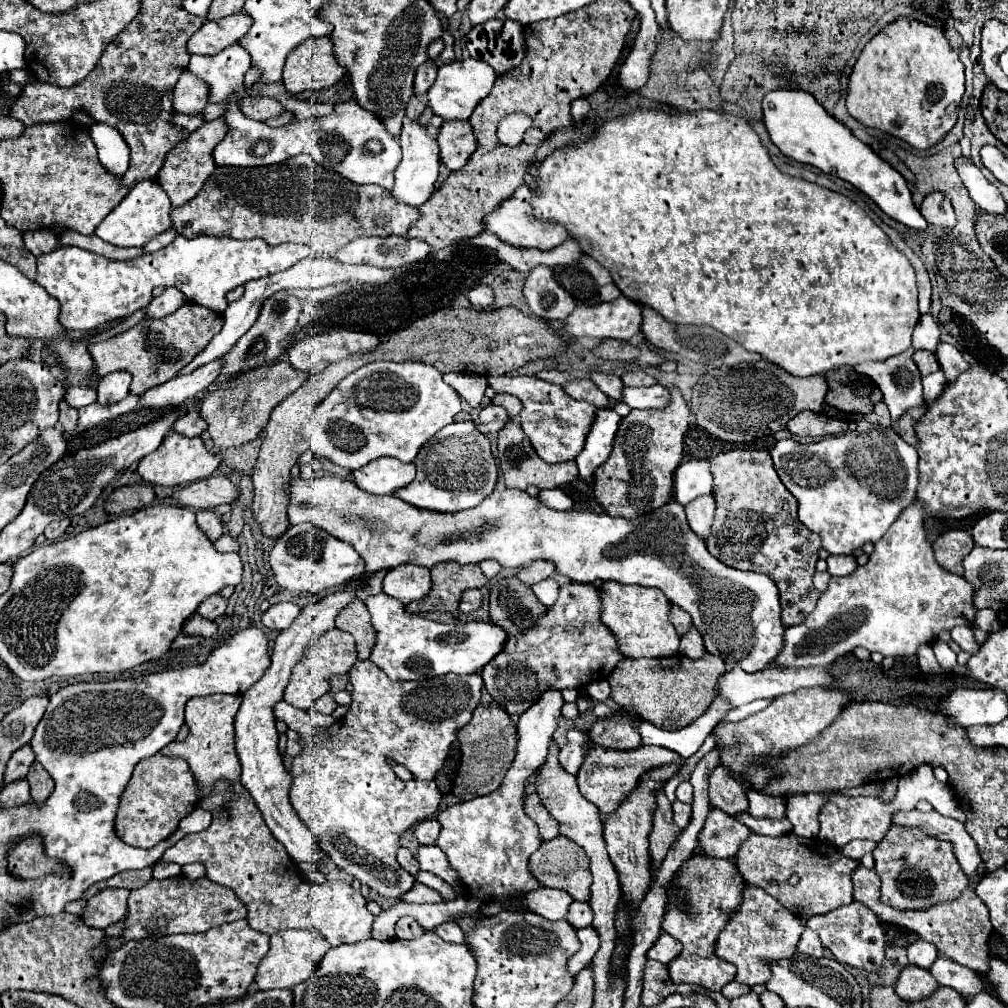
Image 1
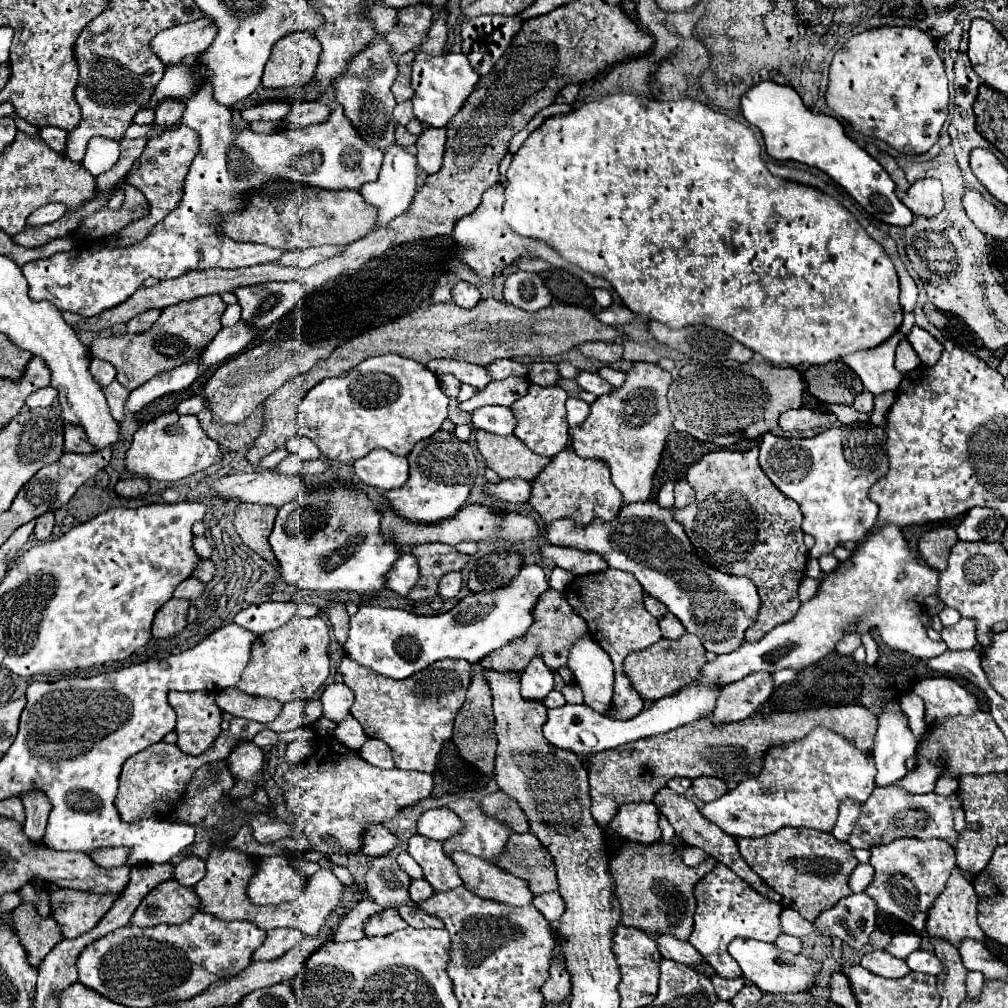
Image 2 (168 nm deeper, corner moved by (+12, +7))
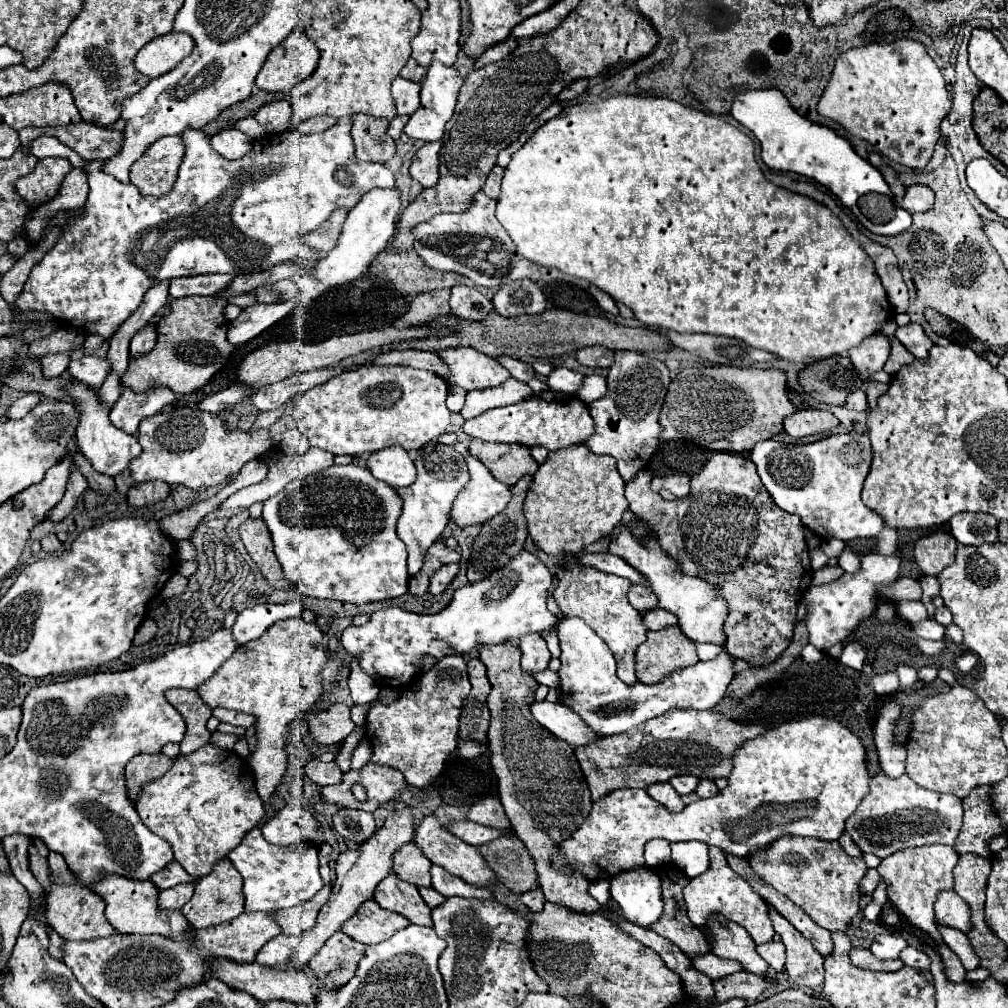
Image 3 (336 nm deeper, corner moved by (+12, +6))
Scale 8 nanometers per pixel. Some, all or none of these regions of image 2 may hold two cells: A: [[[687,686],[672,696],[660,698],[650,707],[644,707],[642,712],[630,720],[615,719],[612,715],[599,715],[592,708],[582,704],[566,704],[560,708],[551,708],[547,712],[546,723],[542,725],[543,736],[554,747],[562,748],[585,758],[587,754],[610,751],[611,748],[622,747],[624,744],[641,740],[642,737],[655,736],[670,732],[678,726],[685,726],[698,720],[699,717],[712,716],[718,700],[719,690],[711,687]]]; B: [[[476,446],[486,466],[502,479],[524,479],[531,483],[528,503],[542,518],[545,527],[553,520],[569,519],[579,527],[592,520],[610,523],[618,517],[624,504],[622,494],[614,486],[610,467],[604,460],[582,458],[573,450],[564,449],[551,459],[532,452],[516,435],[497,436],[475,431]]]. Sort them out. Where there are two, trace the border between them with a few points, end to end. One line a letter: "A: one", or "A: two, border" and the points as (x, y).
A: one
B: two, border (550, 459), (540, 471), (531, 482)

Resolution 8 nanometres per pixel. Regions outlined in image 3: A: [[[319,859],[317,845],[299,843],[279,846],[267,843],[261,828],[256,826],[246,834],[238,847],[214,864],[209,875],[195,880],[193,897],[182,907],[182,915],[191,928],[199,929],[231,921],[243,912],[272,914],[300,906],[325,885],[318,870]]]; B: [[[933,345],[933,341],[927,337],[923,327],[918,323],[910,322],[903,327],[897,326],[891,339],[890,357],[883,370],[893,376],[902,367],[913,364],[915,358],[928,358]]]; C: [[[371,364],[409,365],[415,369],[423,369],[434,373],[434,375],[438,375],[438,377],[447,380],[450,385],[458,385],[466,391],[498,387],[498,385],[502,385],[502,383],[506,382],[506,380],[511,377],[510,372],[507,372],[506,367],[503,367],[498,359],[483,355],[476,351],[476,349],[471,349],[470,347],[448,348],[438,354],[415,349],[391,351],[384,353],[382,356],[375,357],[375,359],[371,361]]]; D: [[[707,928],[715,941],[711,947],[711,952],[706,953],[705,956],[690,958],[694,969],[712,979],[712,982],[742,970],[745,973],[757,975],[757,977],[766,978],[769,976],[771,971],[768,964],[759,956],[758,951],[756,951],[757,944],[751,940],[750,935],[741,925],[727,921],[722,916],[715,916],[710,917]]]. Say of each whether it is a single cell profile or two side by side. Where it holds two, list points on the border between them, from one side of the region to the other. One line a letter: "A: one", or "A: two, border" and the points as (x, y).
A: two, border (227, 855), (242, 878), (242, 905), (245, 911)
B: two, border (893, 338), (896, 338), (915, 357)
C: two, border (437, 355), (446, 363), (449, 369), (447, 379)
D: two, border (710, 952), (722, 958), (735, 960), (743, 969)

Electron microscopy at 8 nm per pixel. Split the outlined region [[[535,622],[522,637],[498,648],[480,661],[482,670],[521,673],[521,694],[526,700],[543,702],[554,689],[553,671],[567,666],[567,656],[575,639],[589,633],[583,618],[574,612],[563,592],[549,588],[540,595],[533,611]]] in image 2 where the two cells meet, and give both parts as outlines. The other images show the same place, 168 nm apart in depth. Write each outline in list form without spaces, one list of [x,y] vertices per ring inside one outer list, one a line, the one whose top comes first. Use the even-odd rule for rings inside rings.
[[[552,588],[540,595],[538,603],[534,607],[533,615],[535,622],[522,637],[512,640],[507,646],[498,648],[497,651],[491,652],[489,656],[480,661],[482,670],[522,673],[534,656],[542,656],[545,664],[553,671],[567,666],[567,656],[571,645],[574,644],[575,639],[589,633],[585,620],[574,612],[570,604],[567,604],[563,592],[558,592]]]
[[[534,656],[521,673],[521,694],[526,700],[543,702],[554,689],[553,670],[548,668],[542,656]]]

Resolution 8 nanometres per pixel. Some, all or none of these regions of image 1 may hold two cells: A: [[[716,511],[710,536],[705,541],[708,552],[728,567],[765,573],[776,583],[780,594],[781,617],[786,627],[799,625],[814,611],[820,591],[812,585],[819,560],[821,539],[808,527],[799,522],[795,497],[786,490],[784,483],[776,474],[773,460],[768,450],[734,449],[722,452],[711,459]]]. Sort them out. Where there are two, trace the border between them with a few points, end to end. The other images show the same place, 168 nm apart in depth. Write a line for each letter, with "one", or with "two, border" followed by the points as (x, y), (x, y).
A: one

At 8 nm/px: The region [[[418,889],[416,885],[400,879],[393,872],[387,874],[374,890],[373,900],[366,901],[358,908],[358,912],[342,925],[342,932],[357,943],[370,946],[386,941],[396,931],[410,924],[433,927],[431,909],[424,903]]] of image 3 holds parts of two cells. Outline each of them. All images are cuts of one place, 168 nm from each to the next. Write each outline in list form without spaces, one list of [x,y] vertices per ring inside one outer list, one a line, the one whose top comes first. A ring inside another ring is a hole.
[[[391,872],[374,890],[373,900],[380,907],[406,917],[411,924],[433,927],[431,909],[418,889]]]
[[[369,900],[342,925],[341,930],[357,943],[370,946],[386,941],[410,924],[406,917],[380,907],[375,900]]]

